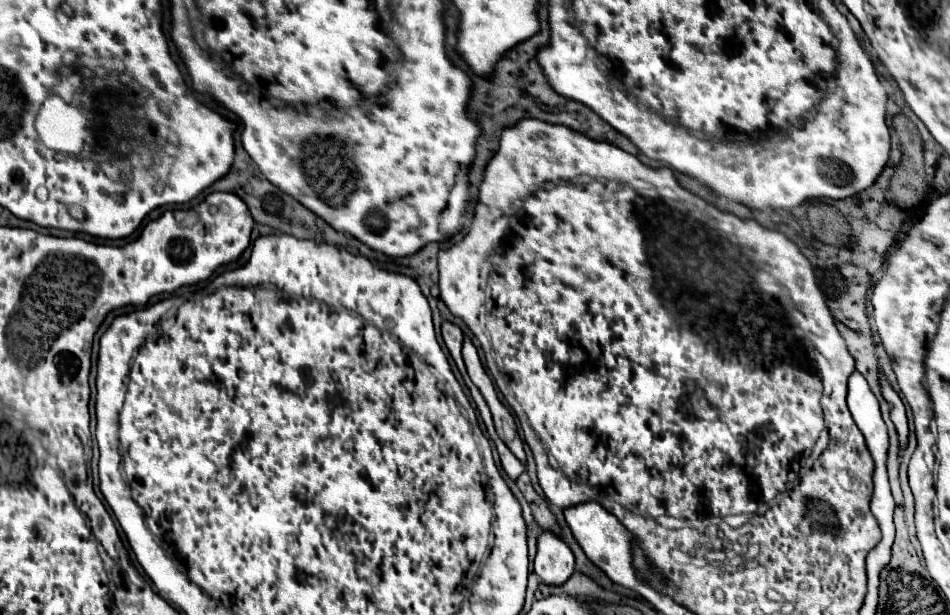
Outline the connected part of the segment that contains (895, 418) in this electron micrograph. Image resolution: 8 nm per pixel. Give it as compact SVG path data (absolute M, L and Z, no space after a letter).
M880 374L880 388L882 388L882 396L890 406L890 420L896 426L898 432L898 454L902 454L908 446L908 420L906 420L906 410L904 404L900 400L900 396L894 392L894 388L888 384L888 380Z

